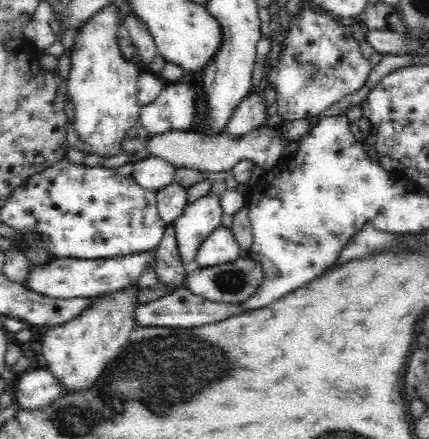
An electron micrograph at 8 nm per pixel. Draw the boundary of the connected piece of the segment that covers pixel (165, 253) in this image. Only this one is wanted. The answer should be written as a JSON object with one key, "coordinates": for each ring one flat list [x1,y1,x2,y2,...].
{"coordinates":[[172,223,166,225,160,243,151,251,154,253,153,266,156,268,157,279,170,287,182,287,187,272,178,258,175,227]]}

